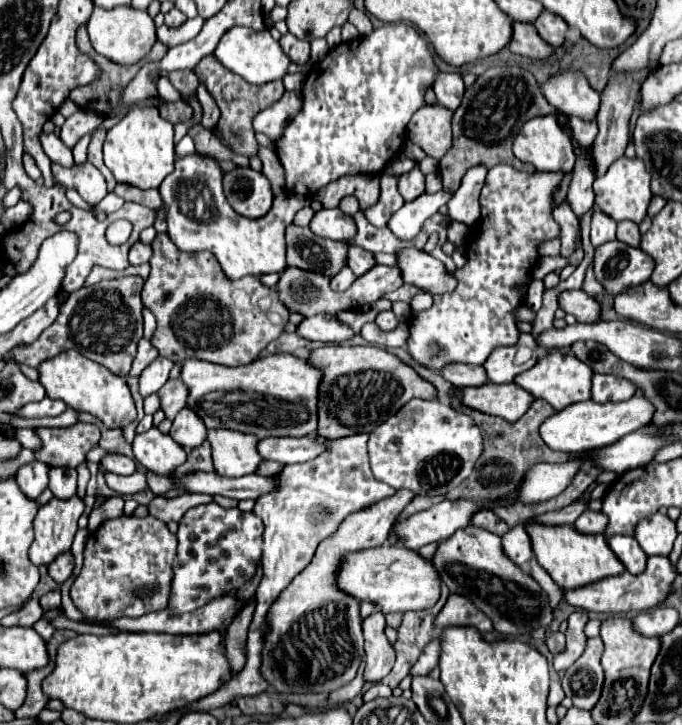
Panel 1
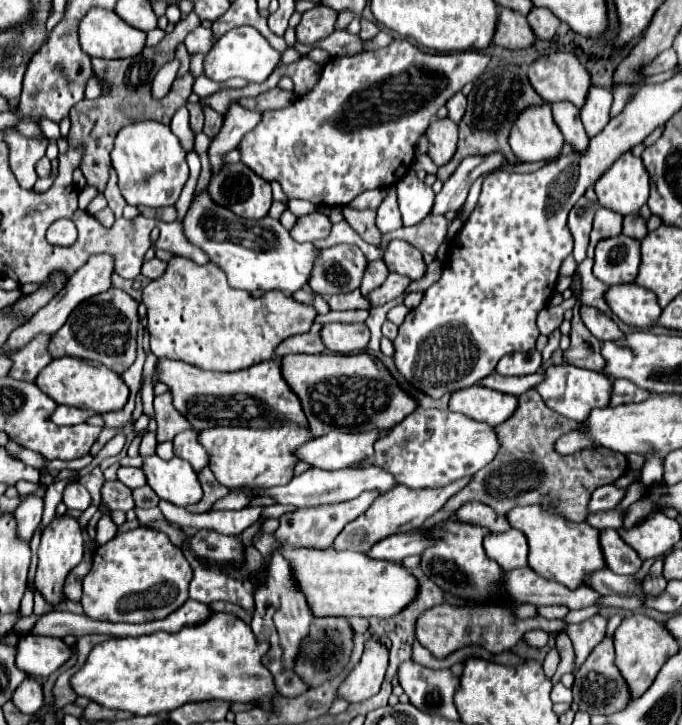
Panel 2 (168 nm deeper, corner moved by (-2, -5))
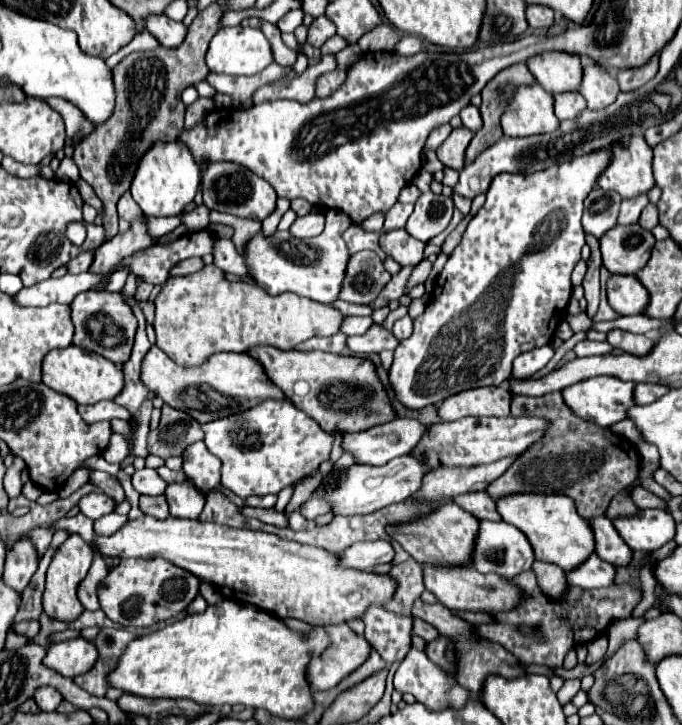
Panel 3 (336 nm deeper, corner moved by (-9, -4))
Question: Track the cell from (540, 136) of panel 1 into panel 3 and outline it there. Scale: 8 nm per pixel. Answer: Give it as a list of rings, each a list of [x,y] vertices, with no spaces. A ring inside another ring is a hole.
[[[539,83],[519,87],[501,117],[501,127],[507,137],[527,137],[555,131],[559,127],[559,119],[553,113],[553,95],[543,91]]]

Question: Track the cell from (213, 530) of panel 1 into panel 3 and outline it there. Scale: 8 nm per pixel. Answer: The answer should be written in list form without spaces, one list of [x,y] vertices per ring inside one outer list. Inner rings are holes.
[[[293,511],[291,517],[289,517],[289,527],[293,531],[305,531],[309,527],[309,521],[299,513],[299,511]]]

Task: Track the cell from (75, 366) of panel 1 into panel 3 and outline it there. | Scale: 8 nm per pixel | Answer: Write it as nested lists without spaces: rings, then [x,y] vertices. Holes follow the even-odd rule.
[[[81,347],[53,349],[43,357],[43,377],[45,385],[75,399],[79,405],[93,405],[101,399],[115,399],[123,389],[123,371],[115,363],[95,355],[93,351],[83,351]]]

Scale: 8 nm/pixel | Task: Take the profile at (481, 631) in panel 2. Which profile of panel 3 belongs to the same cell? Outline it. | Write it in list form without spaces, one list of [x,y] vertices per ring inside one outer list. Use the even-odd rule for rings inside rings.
[[[417,599],[415,607],[413,607],[413,617],[431,623],[433,627],[439,629],[439,635],[445,635],[455,643],[455,649],[457,649],[457,655],[459,655],[457,657],[457,675],[455,675],[455,679],[461,687],[465,687],[473,695],[481,693],[481,689],[485,685],[485,679],[489,675],[499,675],[499,677],[505,677],[505,679],[517,679],[517,677],[525,675],[525,669],[519,667],[519,659],[515,659],[515,655],[511,655],[509,651],[505,651],[497,643],[487,643],[487,641],[475,637],[473,631],[471,631],[471,625],[467,621],[451,615],[449,609],[443,607],[441,603],[429,605],[429,603],[423,603],[423,601]]]

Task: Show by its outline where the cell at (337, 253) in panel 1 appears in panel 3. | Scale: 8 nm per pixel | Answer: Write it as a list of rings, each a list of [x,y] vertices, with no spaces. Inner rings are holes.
[[[361,251],[349,259],[339,299],[347,303],[371,305],[389,281],[391,273],[383,267],[383,261],[373,251]]]

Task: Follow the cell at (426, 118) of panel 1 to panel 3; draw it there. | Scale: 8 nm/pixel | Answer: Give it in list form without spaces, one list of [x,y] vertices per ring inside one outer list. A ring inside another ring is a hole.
[[[459,127],[459,129],[453,129],[451,135],[437,147],[437,157],[439,161],[449,167],[449,169],[455,169],[455,171],[461,171],[463,169],[463,163],[465,163],[465,149],[469,145],[469,141],[473,139],[473,131],[465,129],[465,127]]]

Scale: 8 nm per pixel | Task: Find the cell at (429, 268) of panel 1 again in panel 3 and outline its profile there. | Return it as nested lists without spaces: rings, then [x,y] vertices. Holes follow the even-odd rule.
[[[405,229],[385,231],[379,239],[379,245],[385,251],[385,255],[391,255],[401,267],[417,265],[423,259],[425,245],[407,235]]]

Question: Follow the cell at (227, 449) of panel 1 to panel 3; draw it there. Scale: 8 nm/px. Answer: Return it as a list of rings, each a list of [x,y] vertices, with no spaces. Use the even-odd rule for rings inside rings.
[[[265,399],[263,403],[259,403],[259,407],[253,407],[251,411],[243,411],[239,415],[231,415],[227,419],[217,419],[203,425],[203,431],[205,431],[205,445],[223,463],[221,485],[241,499],[247,499],[251,495],[259,497],[269,493],[277,495],[281,489],[303,479],[313,469],[317,469],[325,459],[329,459],[333,447],[333,435],[323,431],[319,423],[315,423],[315,419],[311,419],[305,411],[297,409],[287,399]]]

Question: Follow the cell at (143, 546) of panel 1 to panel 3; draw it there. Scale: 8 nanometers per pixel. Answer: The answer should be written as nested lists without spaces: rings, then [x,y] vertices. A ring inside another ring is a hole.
[[[123,559],[99,587],[99,603],[105,615],[123,627],[151,627],[189,607],[199,593],[199,579],[163,559]]]

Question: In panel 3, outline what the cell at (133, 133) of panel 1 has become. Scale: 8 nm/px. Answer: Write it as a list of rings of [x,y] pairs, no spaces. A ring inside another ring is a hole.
[[[179,141],[155,143],[141,159],[135,179],[131,183],[131,195],[149,217],[175,217],[181,215],[183,207],[189,205],[199,189],[201,171],[187,147]]]

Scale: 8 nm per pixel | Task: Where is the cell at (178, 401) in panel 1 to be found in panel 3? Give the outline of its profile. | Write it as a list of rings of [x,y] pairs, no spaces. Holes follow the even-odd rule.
[[[163,405],[161,423],[155,431],[149,431],[147,449],[151,455],[157,455],[161,459],[169,459],[175,455],[181,457],[191,443],[201,439],[203,429],[199,423],[195,423],[195,419],[191,419],[191,415]]]

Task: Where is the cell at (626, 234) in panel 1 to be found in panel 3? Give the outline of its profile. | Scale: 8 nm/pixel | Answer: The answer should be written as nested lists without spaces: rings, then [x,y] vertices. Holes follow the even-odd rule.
[[[649,203],[649,205],[643,209],[643,213],[641,213],[641,217],[639,217],[639,223],[641,223],[643,227],[647,227],[649,231],[659,223],[659,211],[657,211],[657,207],[655,207],[653,203]]]

